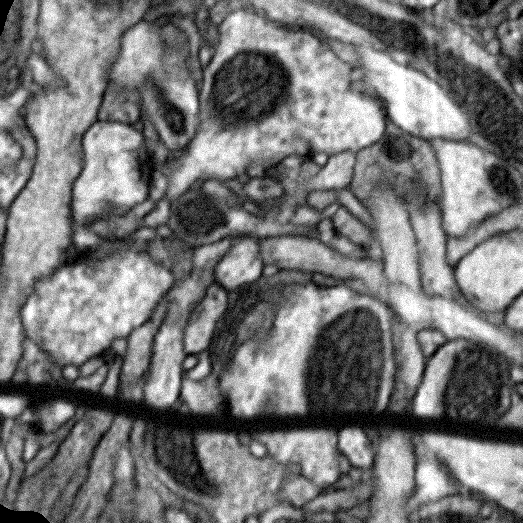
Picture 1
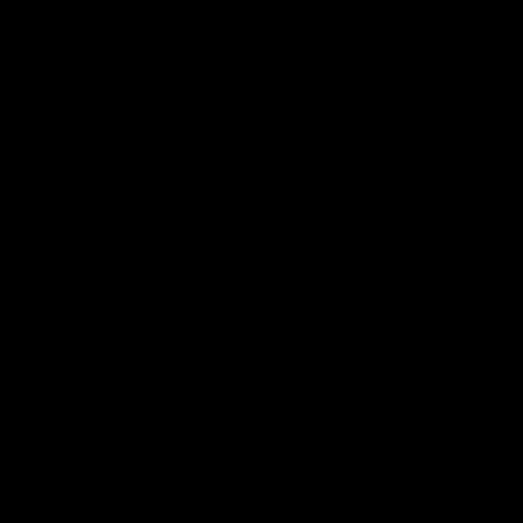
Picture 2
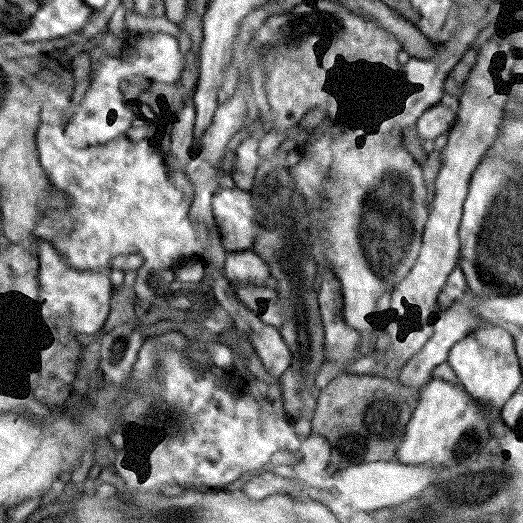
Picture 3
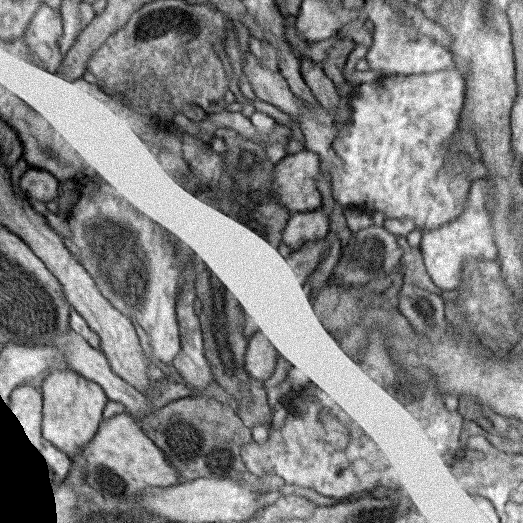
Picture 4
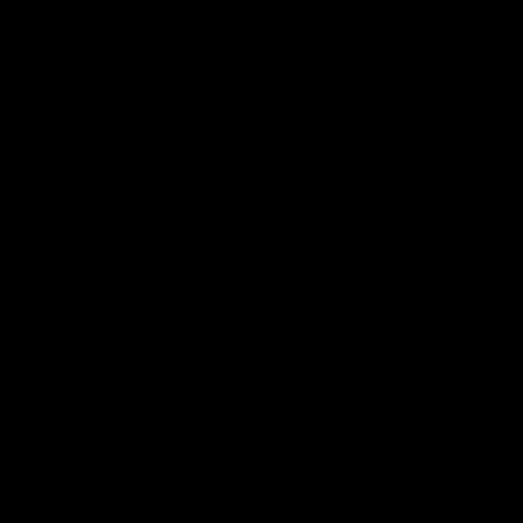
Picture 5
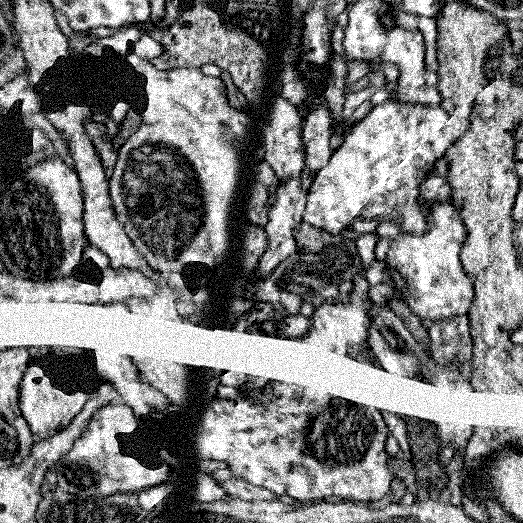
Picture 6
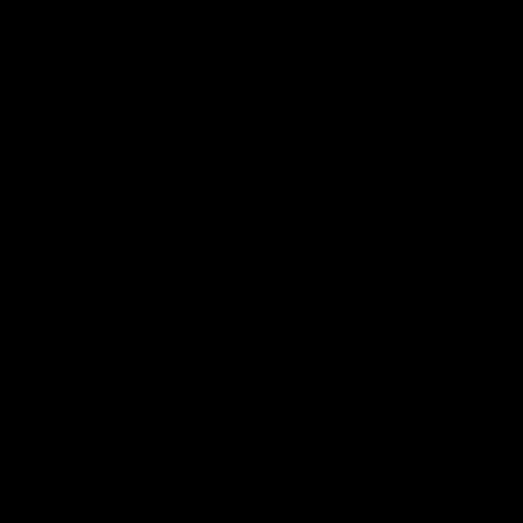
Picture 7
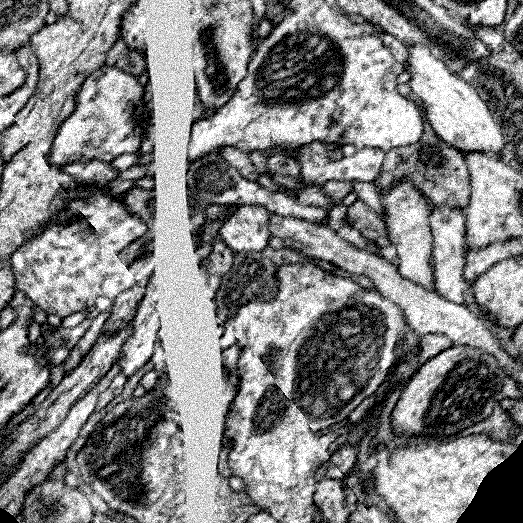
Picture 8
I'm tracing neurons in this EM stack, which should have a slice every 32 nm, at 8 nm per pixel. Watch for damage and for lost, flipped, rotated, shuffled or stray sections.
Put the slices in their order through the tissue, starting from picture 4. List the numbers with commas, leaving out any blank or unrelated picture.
4, 3, 6, 1, 8

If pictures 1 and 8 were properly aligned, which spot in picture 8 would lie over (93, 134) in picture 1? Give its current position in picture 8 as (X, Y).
(96, 77)

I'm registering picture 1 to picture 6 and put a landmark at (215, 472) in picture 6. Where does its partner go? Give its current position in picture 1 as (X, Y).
(365, 79)

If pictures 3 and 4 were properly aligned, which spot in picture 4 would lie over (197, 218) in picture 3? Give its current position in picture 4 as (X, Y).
(337, 169)

